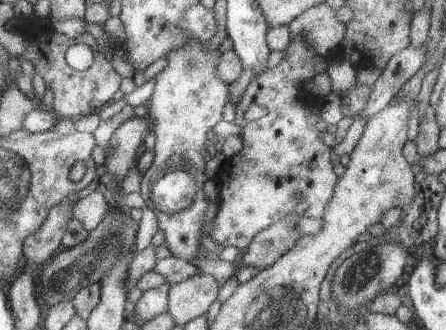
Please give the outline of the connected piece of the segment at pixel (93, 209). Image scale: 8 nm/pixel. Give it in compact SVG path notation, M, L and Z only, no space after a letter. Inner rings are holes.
M94 191L74 203L72 218L79 226L83 226L86 232L90 233L102 223L108 211L109 204L104 199L104 195Z

